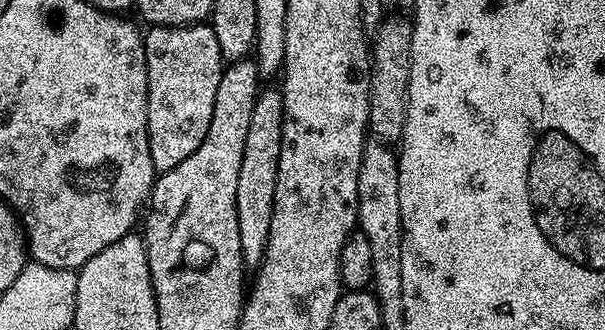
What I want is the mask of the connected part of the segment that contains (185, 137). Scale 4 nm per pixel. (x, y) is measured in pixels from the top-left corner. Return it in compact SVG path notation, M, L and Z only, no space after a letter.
M208 22L149 27L144 32L144 49L150 158L157 173L169 172L202 146L202 138L206 138L206 130L210 130L210 118L214 118L214 98L226 62Z

